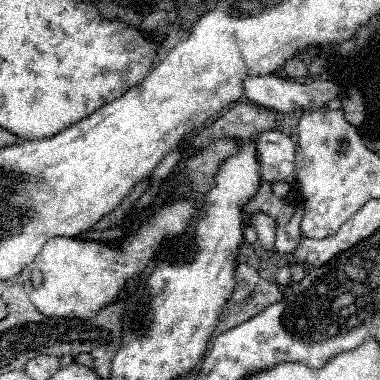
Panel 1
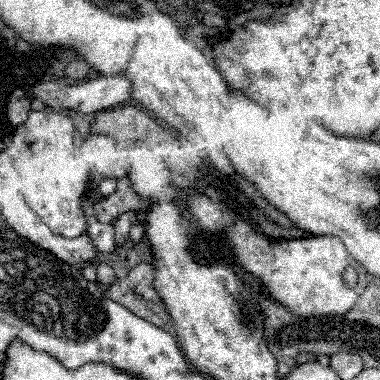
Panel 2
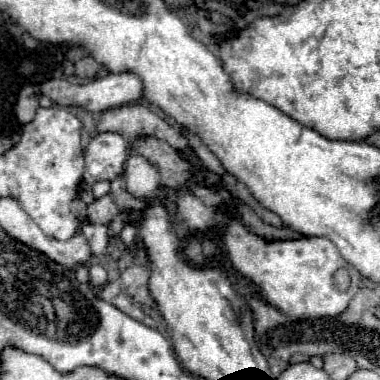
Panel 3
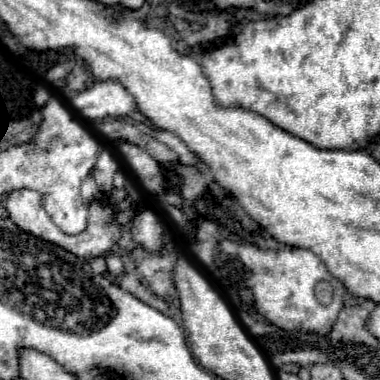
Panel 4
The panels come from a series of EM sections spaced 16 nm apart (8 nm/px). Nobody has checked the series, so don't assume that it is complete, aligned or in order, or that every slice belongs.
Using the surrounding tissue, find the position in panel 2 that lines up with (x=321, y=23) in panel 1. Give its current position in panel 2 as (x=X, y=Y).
(x=50, y=25)

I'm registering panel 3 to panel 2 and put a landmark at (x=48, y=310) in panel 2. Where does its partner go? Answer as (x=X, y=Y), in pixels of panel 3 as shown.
(x=40, y=312)

